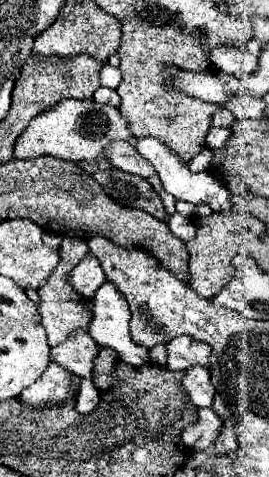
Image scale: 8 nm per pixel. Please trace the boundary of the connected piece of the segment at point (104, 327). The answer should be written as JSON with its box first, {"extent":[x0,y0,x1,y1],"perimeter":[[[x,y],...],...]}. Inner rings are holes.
{"extent":[89,281,149,367],"perimeter":[[[105,281],[105,283],[95,291],[95,297],[93,297],[93,319],[91,319],[89,335],[91,335],[99,345],[113,347],[113,349],[119,353],[119,359],[121,359],[121,361],[139,367],[139,365],[143,365],[143,363],[149,361],[149,349],[137,345],[137,343],[131,339],[131,335],[129,335],[129,319],[131,319],[131,311],[129,311],[129,305],[125,303],[123,295],[115,289],[113,283]]]}

